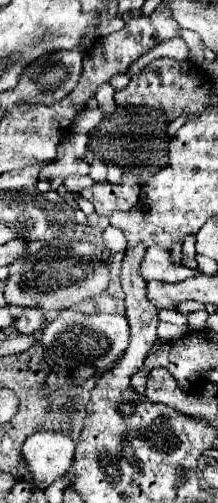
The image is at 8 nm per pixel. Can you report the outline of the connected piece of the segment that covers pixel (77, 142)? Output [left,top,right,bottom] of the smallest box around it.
[39,134,89,190]

